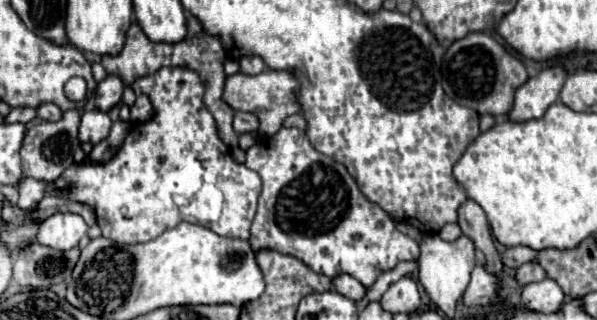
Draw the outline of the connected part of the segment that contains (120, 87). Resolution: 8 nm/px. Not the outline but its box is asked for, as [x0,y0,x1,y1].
[96,77,124,111]

